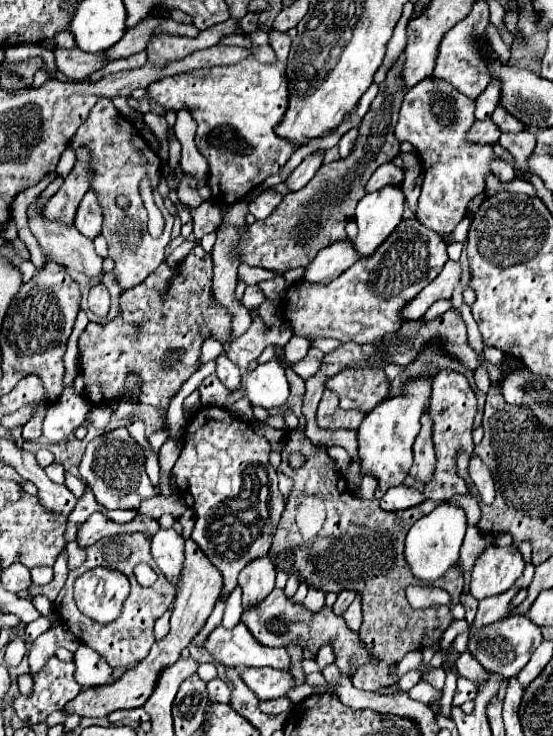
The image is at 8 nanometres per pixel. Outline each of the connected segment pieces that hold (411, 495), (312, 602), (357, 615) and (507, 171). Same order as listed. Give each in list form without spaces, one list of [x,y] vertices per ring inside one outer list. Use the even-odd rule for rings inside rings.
[[[394,486],[380,500],[380,508],[382,510],[392,510],[392,512],[396,512],[396,510],[408,510],[408,508],[414,508],[414,506],[422,504],[424,500],[426,500],[424,494],[420,490],[416,490],[416,488]]]
[[[310,588],[308,596],[302,602],[302,608],[306,608],[306,610],[310,610],[310,612],[316,614],[316,612],[322,610],[322,606],[324,606],[324,592],[316,590],[316,588]]]
[[[356,598],[350,606],[348,606],[348,610],[344,612],[344,622],[346,622],[346,626],[350,628],[350,630],[354,630],[354,632],[358,632],[358,628],[360,628],[360,624],[362,624],[362,610],[360,610],[360,598]]]
[[[496,158],[492,162],[492,172],[500,178],[500,180],[512,180],[514,178],[514,166],[510,162],[504,162],[502,158]]]

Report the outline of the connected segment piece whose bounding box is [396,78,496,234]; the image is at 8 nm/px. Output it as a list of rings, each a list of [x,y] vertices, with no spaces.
[[[426,78],[412,88],[400,108],[396,138],[410,142],[424,164],[424,184],[418,200],[418,220],[436,234],[450,234],[466,216],[466,204],[484,192],[484,176],[496,158],[488,144],[470,144],[466,134],[474,124],[474,100],[452,90],[448,82]]]

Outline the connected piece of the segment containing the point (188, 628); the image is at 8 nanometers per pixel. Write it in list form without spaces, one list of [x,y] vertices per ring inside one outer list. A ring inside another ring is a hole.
[[[186,540],[186,560],[184,560],[184,570],[182,570],[182,580],[180,586],[176,590],[176,598],[174,598],[174,610],[172,610],[172,618],[170,618],[170,634],[162,640],[156,640],[150,654],[138,662],[134,668],[130,668],[120,680],[108,684],[108,686],[96,686],[96,688],[86,688],[78,694],[76,700],[68,702],[68,706],[64,706],[66,714],[78,714],[80,718],[92,716],[92,718],[104,718],[114,710],[122,710],[122,708],[140,708],[144,706],[144,702],[150,698],[150,694],[156,688],[158,676],[164,668],[172,666],[178,658],[180,652],[194,640],[194,636],[204,628],[208,616],[214,610],[214,604],[220,596],[220,572],[204,558],[204,552],[196,546],[196,542]]]

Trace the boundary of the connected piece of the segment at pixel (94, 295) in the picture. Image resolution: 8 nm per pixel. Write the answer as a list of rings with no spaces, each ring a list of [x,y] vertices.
[[[98,284],[90,290],[88,296],[88,308],[96,318],[106,318],[108,310],[110,310],[110,294],[106,290],[104,284]]]

